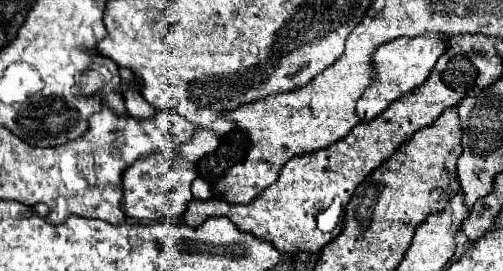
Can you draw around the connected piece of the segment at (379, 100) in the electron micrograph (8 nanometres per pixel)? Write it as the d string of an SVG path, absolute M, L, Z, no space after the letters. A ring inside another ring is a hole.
M417 36L417 38L397 38L381 44L373 52L373 76L367 90L357 100L357 116L361 122L373 120L381 114L393 100L409 94L413 88L421 86L431 74L437 58L445 50L445 40L441 36Z

